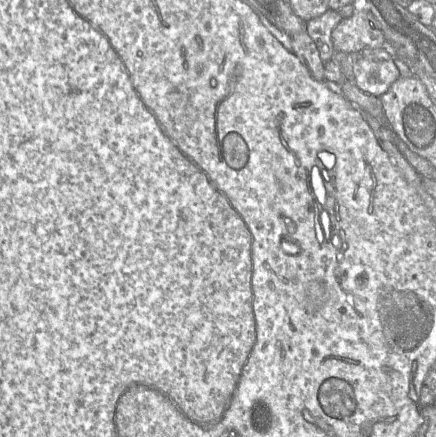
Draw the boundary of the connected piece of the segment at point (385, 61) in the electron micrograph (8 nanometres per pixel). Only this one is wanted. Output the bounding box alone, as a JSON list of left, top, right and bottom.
[349,47,400,97]

